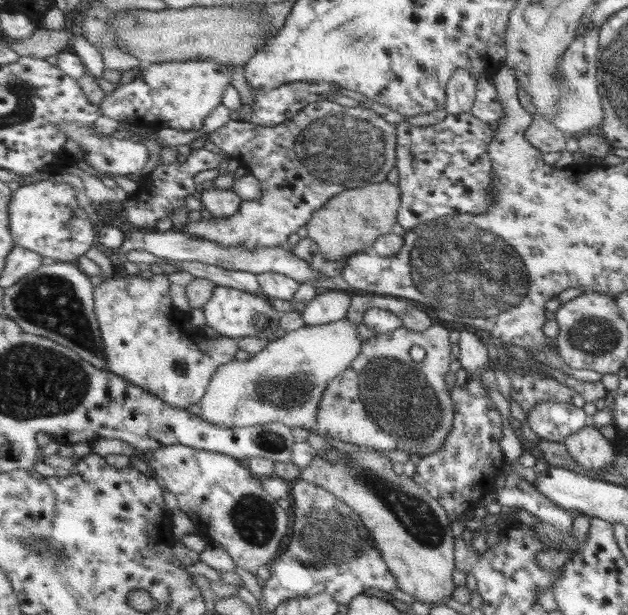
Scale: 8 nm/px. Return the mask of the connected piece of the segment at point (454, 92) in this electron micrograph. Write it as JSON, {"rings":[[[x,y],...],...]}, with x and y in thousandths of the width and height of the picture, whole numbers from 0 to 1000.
{"rings":[[[732,111],[713,137],[713,184],[753,182],[763,159],[763,133],[742,111]]]}

